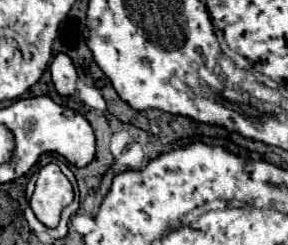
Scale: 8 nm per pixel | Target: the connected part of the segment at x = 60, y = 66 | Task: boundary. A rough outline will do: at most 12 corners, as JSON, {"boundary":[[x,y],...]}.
{"boundary":[[67,54],[51,62],[51,76],[61,96],[71,96],[77,70]]}

